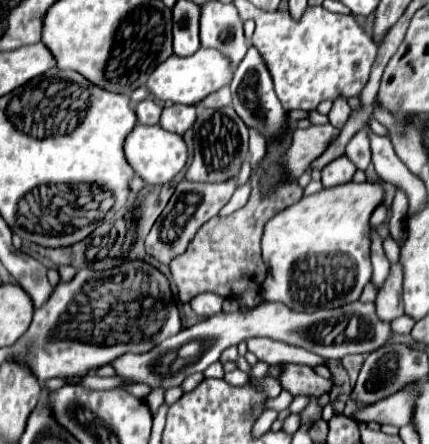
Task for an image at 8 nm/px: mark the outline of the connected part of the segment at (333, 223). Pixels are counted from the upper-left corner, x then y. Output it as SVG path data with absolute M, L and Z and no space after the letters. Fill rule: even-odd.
M345 182L333 188L323 188L317 194L303 196L297 204L285 208L265 224L263 260L269 268L267 280L261 286L263 300L281 302L295 312L317 312L323 308L341 308L359 300L361 290L369 282L371 262L371 224L369 218L377 206L385 202L385 188L379 182Z

